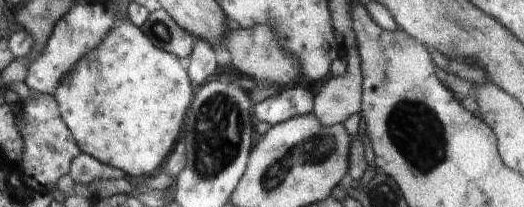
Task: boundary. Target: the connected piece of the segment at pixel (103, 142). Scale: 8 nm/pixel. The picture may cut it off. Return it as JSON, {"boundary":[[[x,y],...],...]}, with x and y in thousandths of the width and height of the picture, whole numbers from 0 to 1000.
{"boundary":[[[223,92],[212,155],[164,280],[156,275],[143,309],[103,454],[120,585],[141,652],[155,734],[252,850],[290,845],[313,792],[336,696],[347,580],[370,473],[361,357],[344,319],[340,275],[305,242],[296,213],[290,222],[286,203],[275,150],[252,106]]]}

